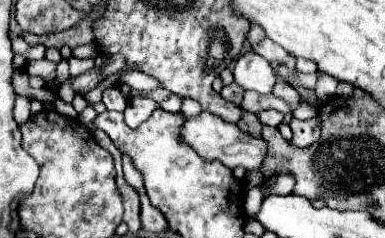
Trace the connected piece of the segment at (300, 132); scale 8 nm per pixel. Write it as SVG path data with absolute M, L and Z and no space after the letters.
M313 117L313 119L307 119L307 121L291 119L291 131L293 131L291 145L295 145L295 147L309 147L311 143L319 141L319 135L321 135L319 117Z

